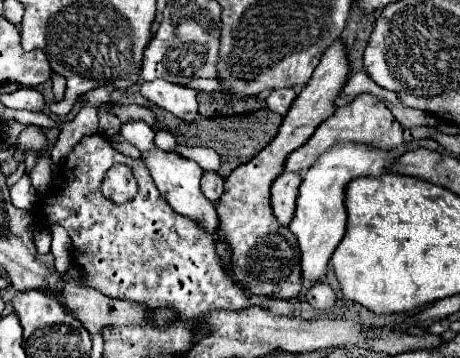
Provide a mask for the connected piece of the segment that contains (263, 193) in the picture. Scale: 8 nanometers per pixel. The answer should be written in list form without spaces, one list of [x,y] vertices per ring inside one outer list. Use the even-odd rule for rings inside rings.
[[[338,38],[320,58],[310,82],[292,102],[278,136],[248,164],[236,168],[224,184],[224,194],[218,200],[216,212],[220,216],[218,234],[220,240],[230,248],[230,258],[226,262],[232,278],[242,286],[248,298],[252,296],[270,296],[270,298],[298,298],[302,290],[300,282],[300,250],[296,250],[296,238],[290,230],[280,226],[272,218],[270,210],[270,184],[276,176],[282,174],[286,156],[302,146],[318,124],[330,118],[336,112],[336,96],[344,88],[350,76],[350,62],[346,44]]]

